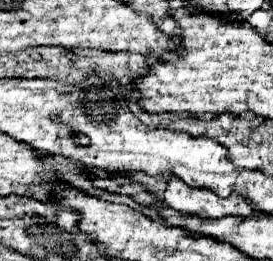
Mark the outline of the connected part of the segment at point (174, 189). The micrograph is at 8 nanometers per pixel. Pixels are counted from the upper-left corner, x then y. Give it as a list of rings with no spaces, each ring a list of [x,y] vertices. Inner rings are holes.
[[[178,176],[168,178],[164,202],[184,214],[198,214],[200,218],[224,218],[224,216],[252,216],[252,206],[238,194],[220,198],[204,188],[188,188]]]

